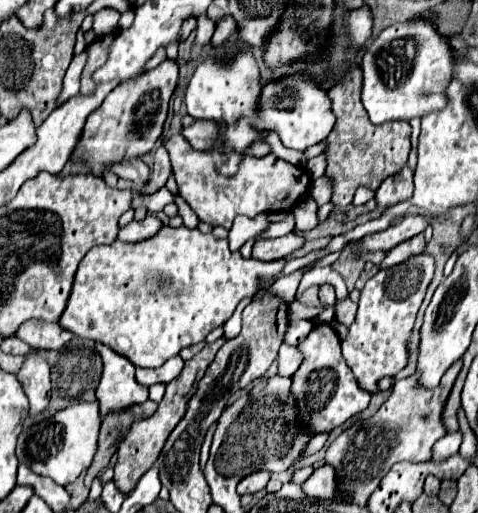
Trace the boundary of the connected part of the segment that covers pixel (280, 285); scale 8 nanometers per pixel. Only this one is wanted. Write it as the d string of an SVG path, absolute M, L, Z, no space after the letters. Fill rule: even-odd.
M304 267L304 269L298 269L298 271L290 273L290 275L280 275L272 285L260 289L260 291L252 297L252 301L262 299L264 295L274 295L274 297L280 297L280 299L286 301L286 303L292 303L292 301L294 301L294 295L296 295L296 289L298 289L298 283L300 283L300 279L302 279L304 273L306 273L306 267Z

